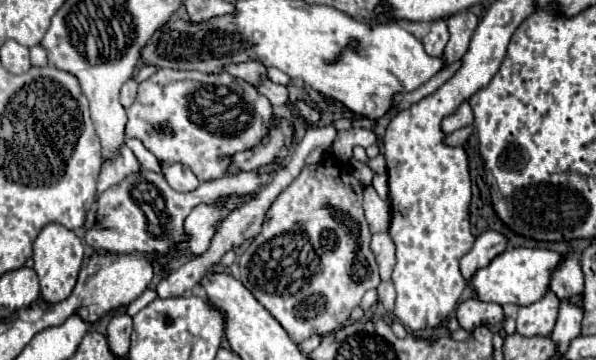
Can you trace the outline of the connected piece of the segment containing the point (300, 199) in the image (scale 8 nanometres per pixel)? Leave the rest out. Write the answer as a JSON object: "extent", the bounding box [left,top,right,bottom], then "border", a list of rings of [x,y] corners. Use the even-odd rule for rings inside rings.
{"extent":[240,163,380,343],"border":[[[332,163],[304,167],[292,185],[272,203],[262,233],[240,257],[240,281],[296,343],[310,335],[328,335],[340,329],[362,295],[380,285],[378,265],[370,251],[372,233],[362,211],[362,193],[362,183],[344,167]]]}

